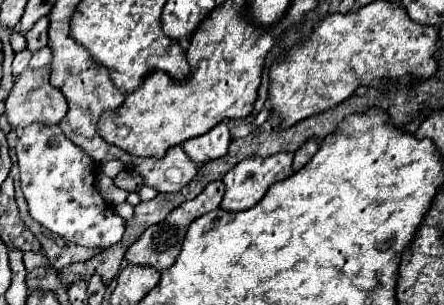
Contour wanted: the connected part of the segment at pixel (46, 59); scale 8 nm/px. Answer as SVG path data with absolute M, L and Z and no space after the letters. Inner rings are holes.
M44 46L42 50L34 52L32 54L32 60L30 60L30 68L42 68L42 66L48 66L52 60L52 52L48 46Z

